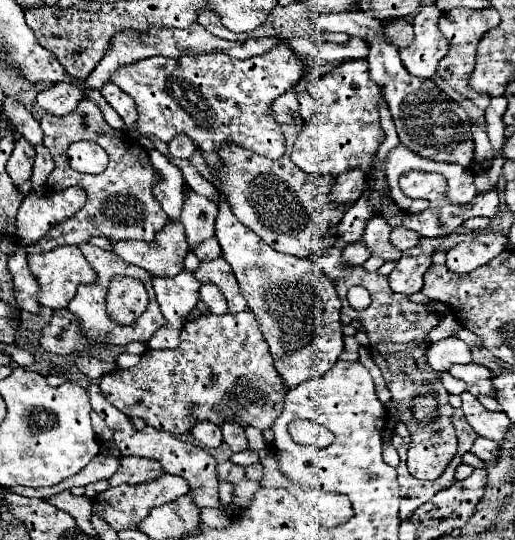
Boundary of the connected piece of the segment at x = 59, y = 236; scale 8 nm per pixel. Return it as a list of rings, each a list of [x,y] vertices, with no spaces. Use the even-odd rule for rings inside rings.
[[[88,98],[83,99],[75,111],[71,111],[65,117],[53,117],[43,115],[40,121],[41,128],[45,131],[45,147],[51,151],[51,157],[55,161],[55,169],[47,177],[47,191],[61,193],[65,187],[81,187],[87,193],[87,203],[83,209],[73,215],[71,219],[63,221],[61,225],[55,225],[39,243],[27,245],[27,253],[41,253],[51,251],[57,245],[81,245],[87,237],[99,235],[107,239],[141,239],[147,243],[153,243],[157,233],[169,223],[169,217],[161,209],[159,201],[151,193],[151,185],[155,183],[155,173],[151,171],[151,161],[147,151],[133,139],[127,131],[115,131],[109,127],[99,111],[97,105]],[[73,141],[95,141],[109,153],[109,167],[107,171],[99,175],[83,175],[69,167],[67,161],[67,147]]]

